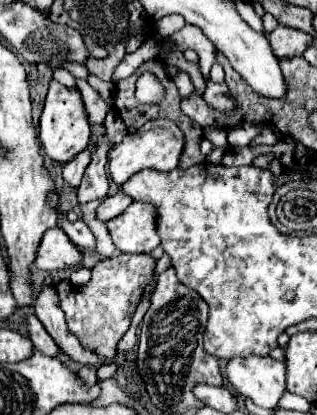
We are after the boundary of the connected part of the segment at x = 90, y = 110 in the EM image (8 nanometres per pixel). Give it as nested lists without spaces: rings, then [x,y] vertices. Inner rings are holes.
[[[77,80],[77,88],[81,92],[81,98],[83,98],[83,106],[85,106],[85,114],[89,118],[89,124],[91,126],[103,126],[105,116],[109,112],[109,104],[89,86],[89,82]]]

